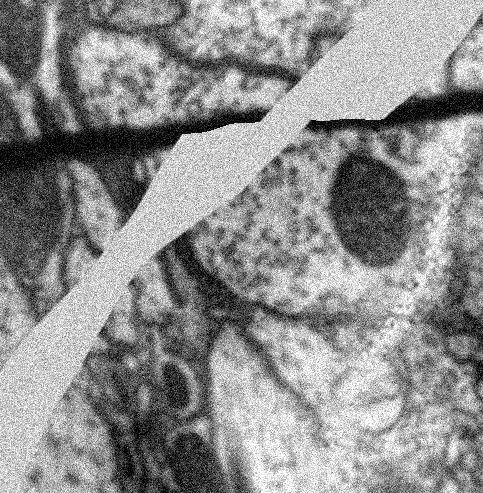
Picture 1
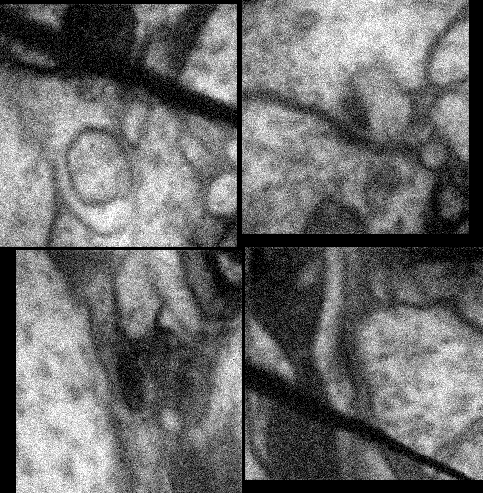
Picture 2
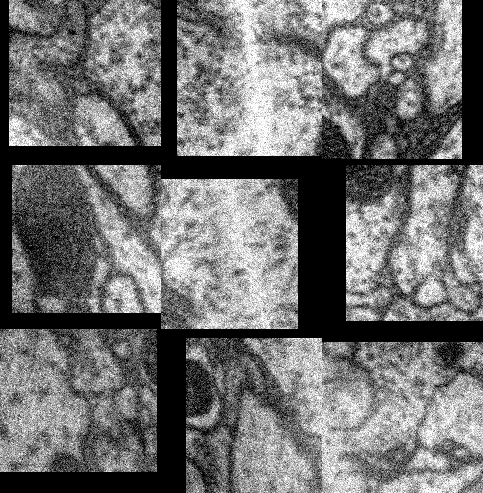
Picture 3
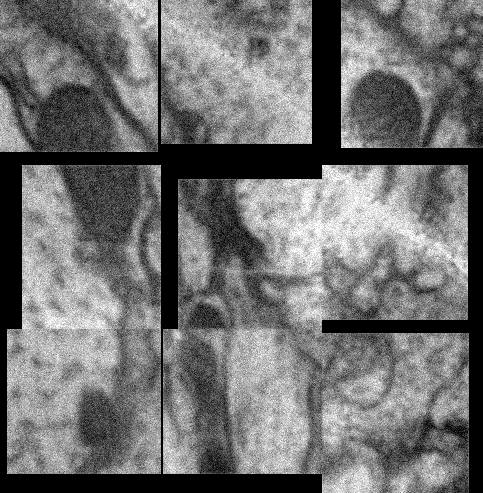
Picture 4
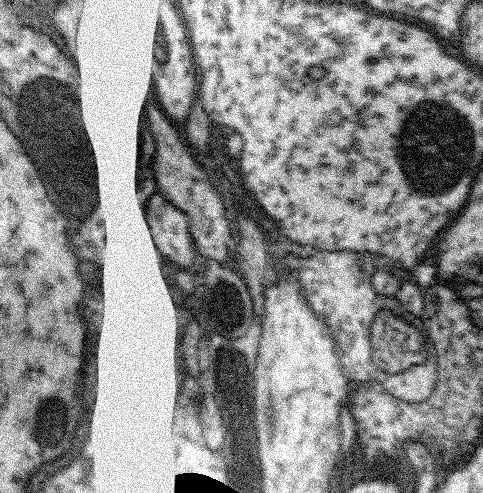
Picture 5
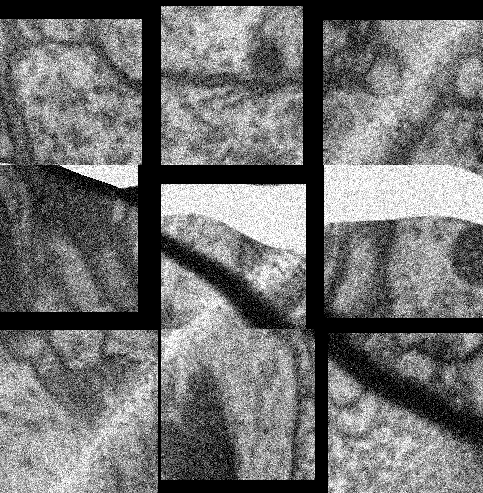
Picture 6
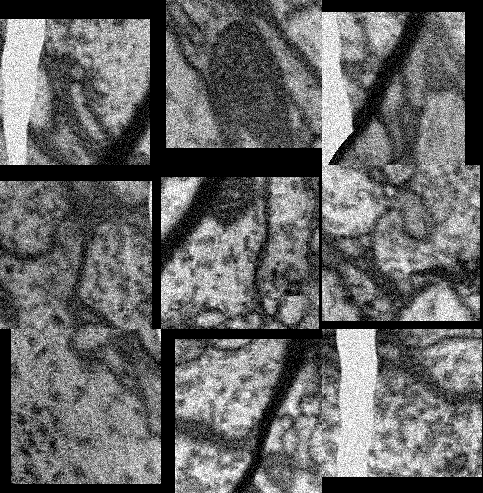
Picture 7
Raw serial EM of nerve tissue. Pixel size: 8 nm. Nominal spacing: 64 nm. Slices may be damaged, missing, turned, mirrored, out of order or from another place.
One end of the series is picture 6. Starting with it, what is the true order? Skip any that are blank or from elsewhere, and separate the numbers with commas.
6, 2, 1, 5, 4, 3, 7

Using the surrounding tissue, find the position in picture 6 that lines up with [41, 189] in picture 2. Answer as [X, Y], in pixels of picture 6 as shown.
[282, 384]

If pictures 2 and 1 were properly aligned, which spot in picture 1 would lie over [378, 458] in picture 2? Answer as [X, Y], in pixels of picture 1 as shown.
[93, 173]

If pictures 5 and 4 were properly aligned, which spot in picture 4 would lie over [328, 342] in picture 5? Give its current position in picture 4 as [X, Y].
[300, 329]

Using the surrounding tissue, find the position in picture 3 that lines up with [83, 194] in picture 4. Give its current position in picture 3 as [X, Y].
[38, 251]

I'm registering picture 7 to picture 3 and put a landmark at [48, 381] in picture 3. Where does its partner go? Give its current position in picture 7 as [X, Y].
[125, 423]

